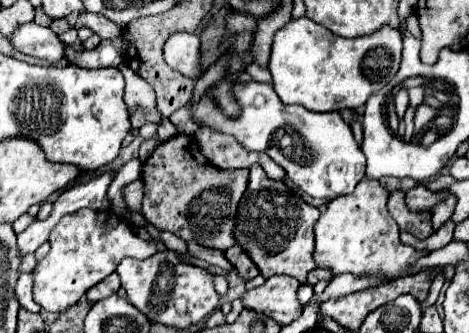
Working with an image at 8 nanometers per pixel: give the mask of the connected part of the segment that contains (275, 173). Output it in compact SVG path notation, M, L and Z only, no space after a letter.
M199 127L195 133L195 139L199 143L201 153L213 165L217 165L221 169L235 169L235 167L249 169L253 163L259 163L265 169L269 179L273 179L273 181L285 179L285 169L279 167L275 161L271 161L271 157L267 157L267 153L247 151L231 135L223 135L223 133L215 133L211 129Z

